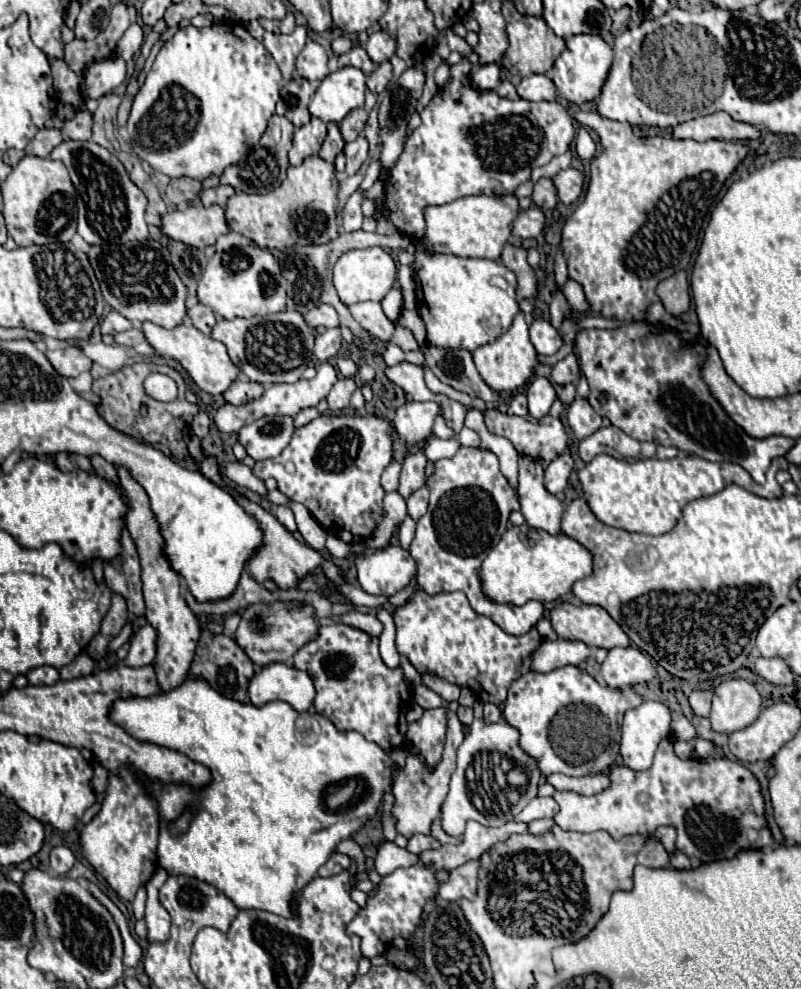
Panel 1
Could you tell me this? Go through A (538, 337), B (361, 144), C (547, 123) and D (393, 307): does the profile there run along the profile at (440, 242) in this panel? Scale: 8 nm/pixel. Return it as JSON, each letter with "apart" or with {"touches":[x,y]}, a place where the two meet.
{"A":"apart","B":"apart","C":{"touches":[452,201]},"D":"apart"}

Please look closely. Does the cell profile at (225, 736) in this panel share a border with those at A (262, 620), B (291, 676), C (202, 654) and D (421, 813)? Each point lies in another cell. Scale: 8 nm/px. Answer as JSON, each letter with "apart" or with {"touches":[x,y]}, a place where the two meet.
{"A":"apart","B":{"touches":[275,701]},"C":{"touches":[216,690]},"D":{"touches":[393,780]}}

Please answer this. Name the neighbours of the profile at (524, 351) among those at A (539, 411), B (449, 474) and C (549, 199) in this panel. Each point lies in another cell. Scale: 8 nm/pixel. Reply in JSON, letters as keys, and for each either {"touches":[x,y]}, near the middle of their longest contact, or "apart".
{"A":{"touches":[529,381]},"B":"apart","C":"apart"}

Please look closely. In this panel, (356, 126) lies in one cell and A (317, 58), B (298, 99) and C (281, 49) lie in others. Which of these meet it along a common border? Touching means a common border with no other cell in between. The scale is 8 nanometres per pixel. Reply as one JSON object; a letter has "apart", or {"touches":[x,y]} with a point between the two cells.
{"A":"apart","B":"apart","C":"apart"}

